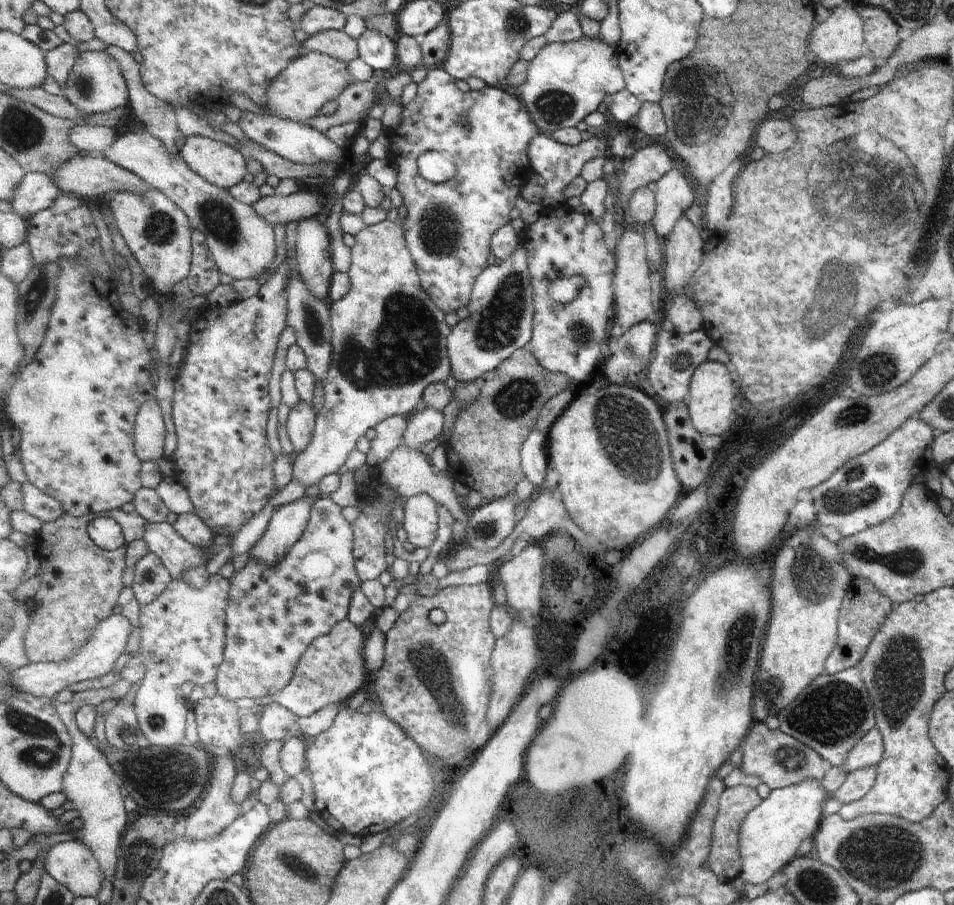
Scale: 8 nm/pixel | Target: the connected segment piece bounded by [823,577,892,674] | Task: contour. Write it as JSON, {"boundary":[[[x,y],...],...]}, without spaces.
{"boundary":[[[859,577],[851,578],[839,607],[837,640],[831,654],[825,660],[825,666],[823,666],[825,672],[835,674],[835,672],[841,672],[849,666],[857,665],[864,654],[865,648],[869,646],[875,631],[883,624],[883,620],[887,618],[891,608],[891,600],[877,592],[869,582]]]}

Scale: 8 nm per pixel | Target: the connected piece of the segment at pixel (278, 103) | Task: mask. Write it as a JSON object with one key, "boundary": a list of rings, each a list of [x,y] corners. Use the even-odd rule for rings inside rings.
{"boundary":[[[311,51],[294,60],[287,70],[283,70],[275,78],[270,93],[267,94],[267,106],[264,108],[277,118],[307,123],[317,116],[323,104],[337,100],[343,94],[343,90],[347,90],[347,86],[354,83],[353,79],[347,70],[347,62],[323,52]]]}

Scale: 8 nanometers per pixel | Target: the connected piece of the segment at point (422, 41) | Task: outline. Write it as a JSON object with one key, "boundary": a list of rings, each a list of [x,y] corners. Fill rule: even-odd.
{"boundary":[[[448,21],[416,38],[422,48],[424,67],[436,68],[446,62],[452,46],[452,32]]]}

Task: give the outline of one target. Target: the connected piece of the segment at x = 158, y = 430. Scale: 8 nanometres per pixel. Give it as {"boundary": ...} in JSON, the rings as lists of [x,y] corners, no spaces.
{"boundary":[[[157,397],[146,400],[135,423],[135,452],[143,462],[157,462],[166,456],[166,419]]]}

